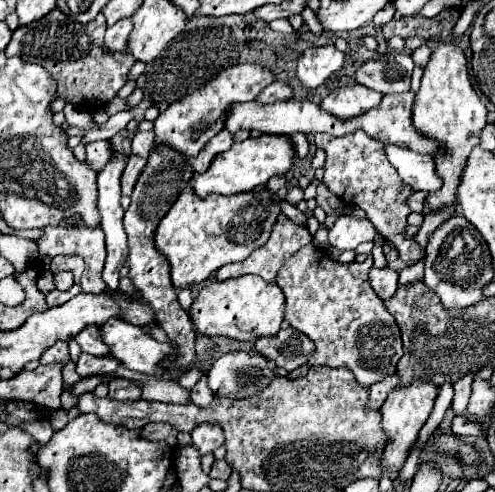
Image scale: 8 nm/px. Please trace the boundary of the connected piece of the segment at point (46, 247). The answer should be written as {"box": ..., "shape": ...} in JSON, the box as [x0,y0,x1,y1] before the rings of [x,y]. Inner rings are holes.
{"box":[37,225,107,295],"shape":[[[57,225],[43,229],[43,237],[37,241],[39,255],[81,255],[85,259],[85,271],[81,289],[83,293],[101,295],[107,285],[101,279],[105,265],[105,241],[101,229],[85,229],[83,225]]]}

